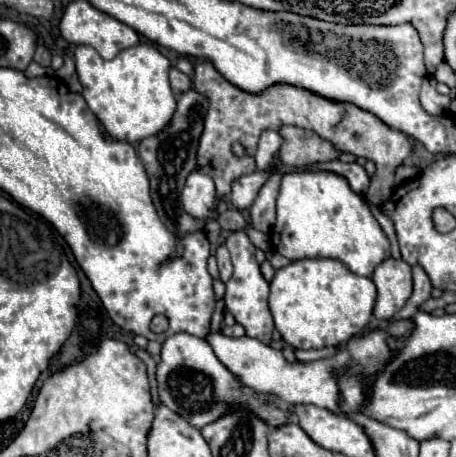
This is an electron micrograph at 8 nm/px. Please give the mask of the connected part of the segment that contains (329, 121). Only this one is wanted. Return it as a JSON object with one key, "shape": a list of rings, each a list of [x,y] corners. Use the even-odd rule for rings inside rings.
{"shape":[[[208,60],[196,66],[194,88],[210,102],[210,108],[204,120],[204,132],[200,138],[200,148],[198,148],[198,170],[214,178],[218,199],[231,191],[233,181],[256,170],[254,152],[256,152],[260,134],[264,130],[278,130],[284,124],[294,124],[294,126],[312,130],[320,138],[332,142],[336,150],[372,160],[376,164],[376,174],[370,180],[368,198],[376,206],[380,206],[392,196],[392,192],[396,190],[394,172],[400,164],[412,158],[412,152],[414,152],[412,142],[406,134],[392,130],[382,120],[378,120],[372,112],[360,110],[358,106],[346,104],[346,102],[330,102],[322,96],[316,96],[308,90],[288,86],[288,84],[270,86],[262,94],[248,94],[232,86],[228,80],[224,80]],[[234,142],[242,142],[246,146],[248,150],[246,158],[236,158],[232,154]]]}

